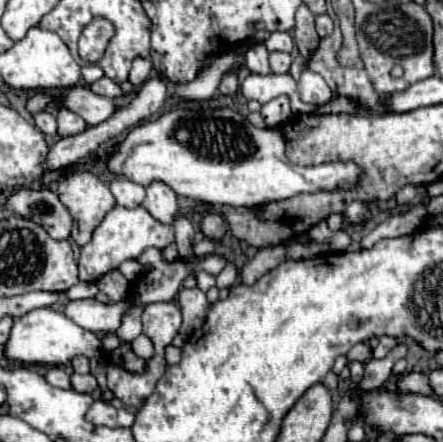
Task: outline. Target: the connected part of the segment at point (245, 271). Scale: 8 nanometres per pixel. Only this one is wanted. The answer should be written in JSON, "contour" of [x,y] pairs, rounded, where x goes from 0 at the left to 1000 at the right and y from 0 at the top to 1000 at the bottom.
{"contour":[[[612,554],[598,563],[585,563],[580,577],[544,609],[544,631],[553,645],[571,645],[594,618],[621,609],[630,595],[648,590],[648,563],[639,554]]]}

